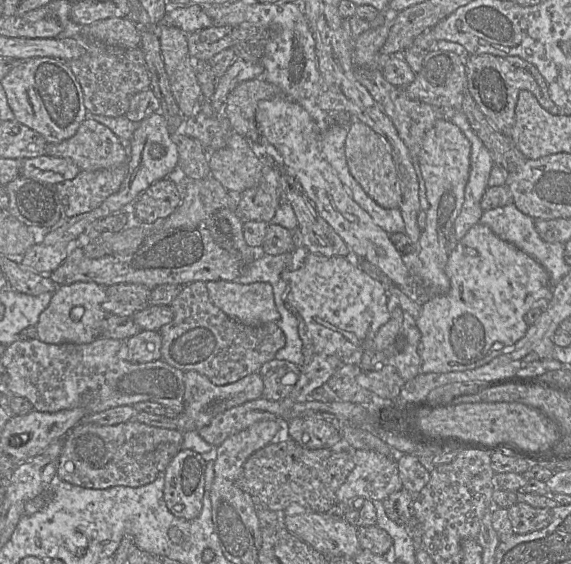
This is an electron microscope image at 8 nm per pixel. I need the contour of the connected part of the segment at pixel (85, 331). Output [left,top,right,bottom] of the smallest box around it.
[36,282,108,344]

